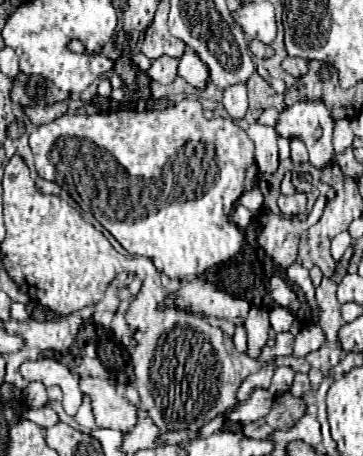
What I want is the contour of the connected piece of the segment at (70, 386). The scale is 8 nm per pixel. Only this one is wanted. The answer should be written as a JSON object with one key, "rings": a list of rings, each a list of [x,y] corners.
{"rings":[[[40,358],[36,362],[24,362],[20,372],[30,382],[38,380],[44,386],[60,386],[64,396],[70,396],[70,390],[78,390],[78,382],[70,374],[70,370],[52,358]]]}

